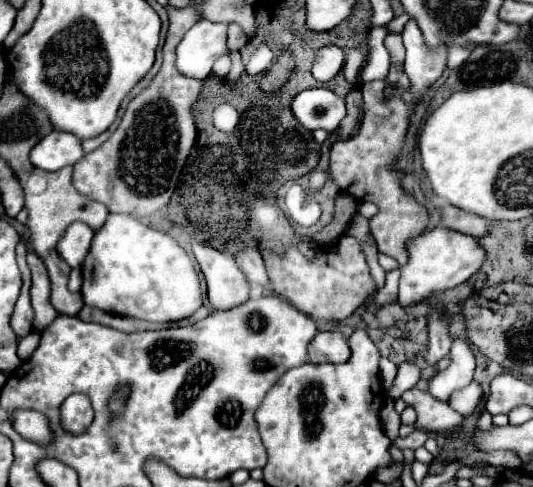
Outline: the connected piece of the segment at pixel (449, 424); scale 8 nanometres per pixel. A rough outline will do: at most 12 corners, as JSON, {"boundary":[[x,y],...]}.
{"boundary":[[410,389],[402,399],[416,409],[416,429],[449,431],[464,421],[430,393]]}

